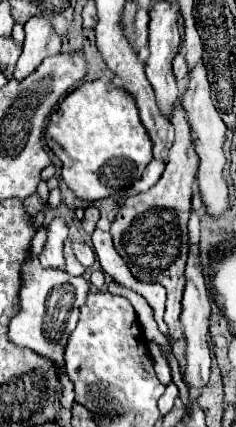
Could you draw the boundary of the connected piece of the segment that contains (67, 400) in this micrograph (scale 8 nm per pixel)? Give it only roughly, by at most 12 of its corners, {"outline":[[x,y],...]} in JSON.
{"outline":[[60,376],[64,394],[60,402],[72,410],[75,401],[72,382],[68,376]]}

